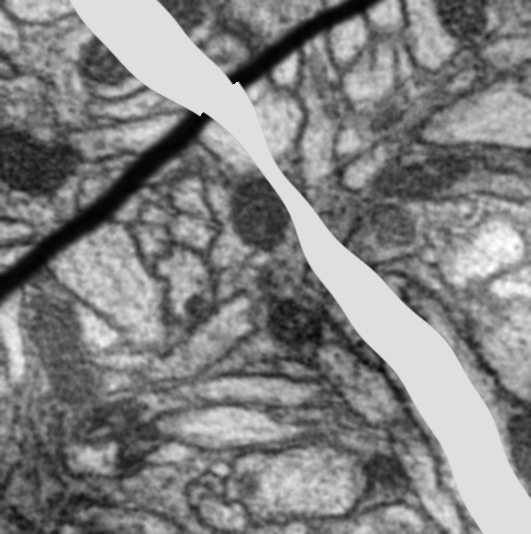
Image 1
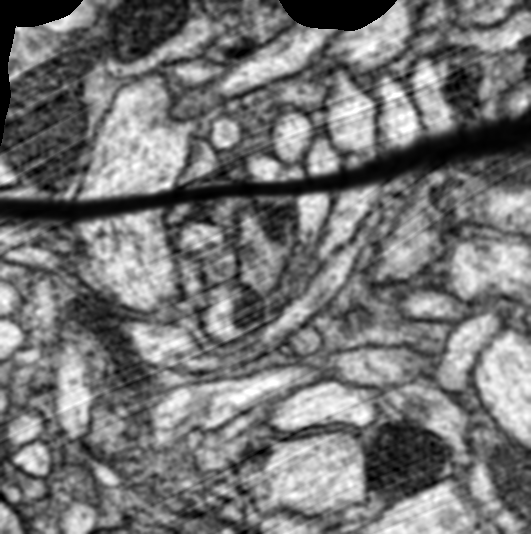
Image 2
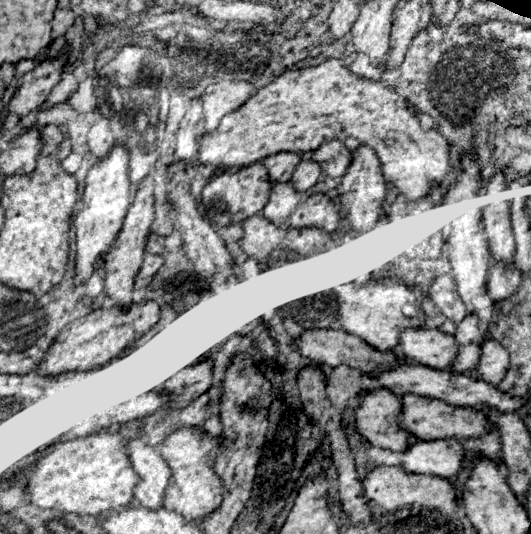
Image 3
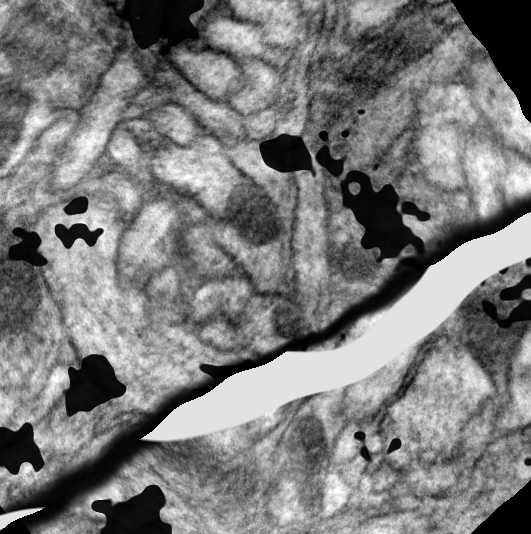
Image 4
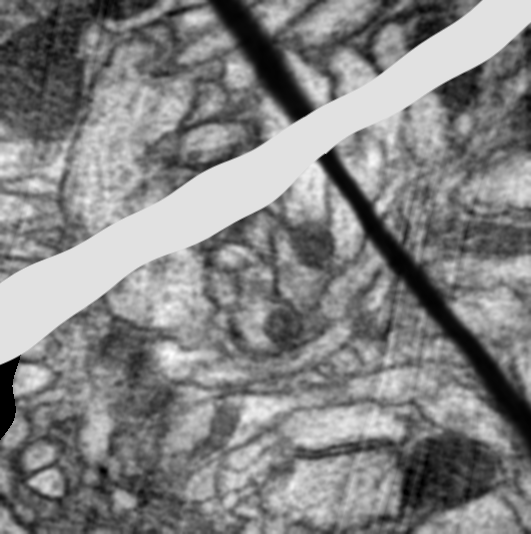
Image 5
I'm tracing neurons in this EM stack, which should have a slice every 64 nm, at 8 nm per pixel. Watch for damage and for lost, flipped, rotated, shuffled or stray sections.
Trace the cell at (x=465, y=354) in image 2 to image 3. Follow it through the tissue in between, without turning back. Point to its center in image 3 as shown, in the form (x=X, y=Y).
(x=154, y=476)

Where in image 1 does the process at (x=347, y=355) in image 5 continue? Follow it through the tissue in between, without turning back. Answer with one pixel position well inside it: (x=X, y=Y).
(x=298, y=370)

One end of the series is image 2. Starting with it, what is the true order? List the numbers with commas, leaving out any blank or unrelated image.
2, 5, 4, 3, 1

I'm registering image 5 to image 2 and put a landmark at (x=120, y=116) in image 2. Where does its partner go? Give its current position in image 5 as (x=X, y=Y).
(x=118, y=68)

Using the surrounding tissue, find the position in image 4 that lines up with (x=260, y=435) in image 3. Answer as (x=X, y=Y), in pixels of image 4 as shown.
(x=355, y=118)

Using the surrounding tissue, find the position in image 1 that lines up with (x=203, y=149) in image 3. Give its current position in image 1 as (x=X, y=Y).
(x=147, y=339)

